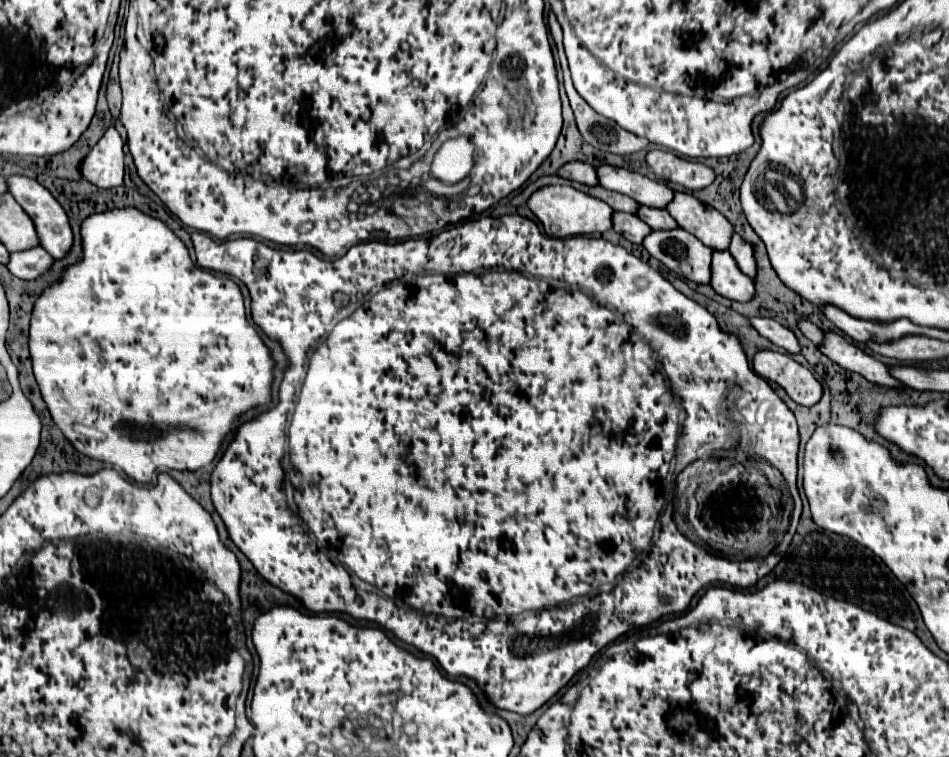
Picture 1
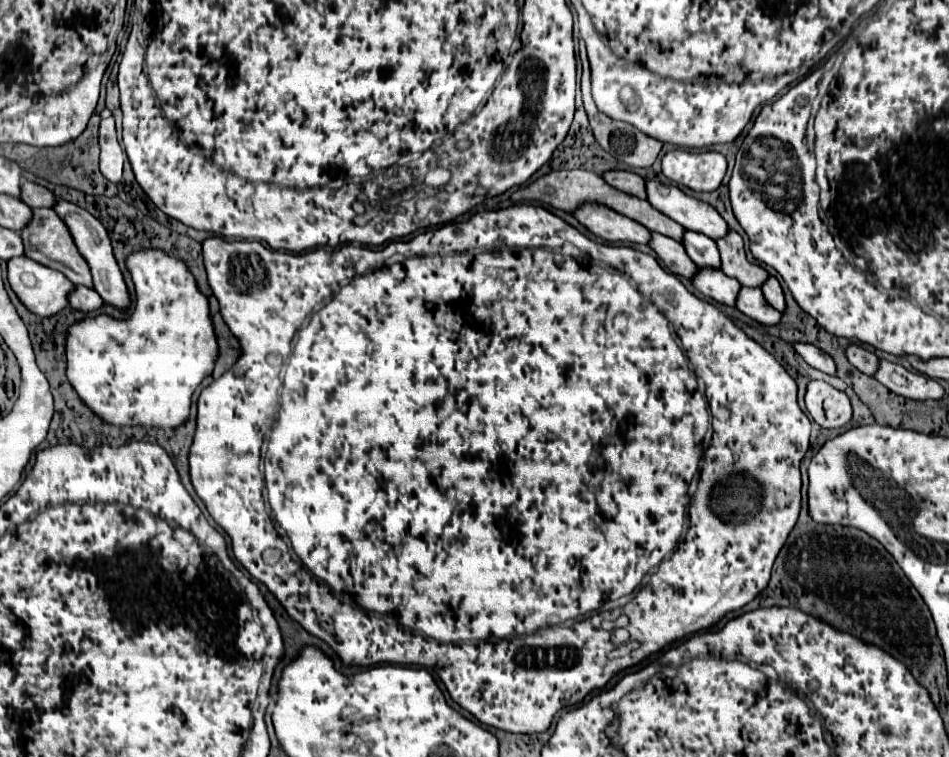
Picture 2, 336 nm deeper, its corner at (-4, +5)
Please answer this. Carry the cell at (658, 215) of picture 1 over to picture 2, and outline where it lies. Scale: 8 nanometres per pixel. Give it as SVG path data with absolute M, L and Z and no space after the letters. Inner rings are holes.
M685 231L681 245L685 247L685 253L691 257L697 267L719 267L719 255L715 241L707 235L699 235L697 231Z

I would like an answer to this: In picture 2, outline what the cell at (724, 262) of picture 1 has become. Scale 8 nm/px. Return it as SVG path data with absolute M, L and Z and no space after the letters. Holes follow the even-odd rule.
M741 287L735 307L763 325L775 325L781 319L781 313L765 301L759 287Z

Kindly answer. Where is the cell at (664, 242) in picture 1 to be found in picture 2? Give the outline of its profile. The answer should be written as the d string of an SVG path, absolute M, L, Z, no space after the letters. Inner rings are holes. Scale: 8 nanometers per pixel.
M701 267L693 279L691 279L693 287L703 293L705 297L723 303L723 305L735 305L735 297L737 291L741 289L741 283L737 283L737 279L725 275L721 269L713 269L713 267Z

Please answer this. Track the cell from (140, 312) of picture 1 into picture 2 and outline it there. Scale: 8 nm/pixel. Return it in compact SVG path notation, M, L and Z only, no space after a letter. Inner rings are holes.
M137 249L125 257L125 265L135 285L133 311L123 319L101 313L69 325L65 339L65 373L79 399L103 423L115 427L141 425L155 429L177 429L187 423L187 417L181 417L181 411L189 411L193 391L213 373L219 359L219 345L209 315L209 299L197 287L189 267L163 249Z

